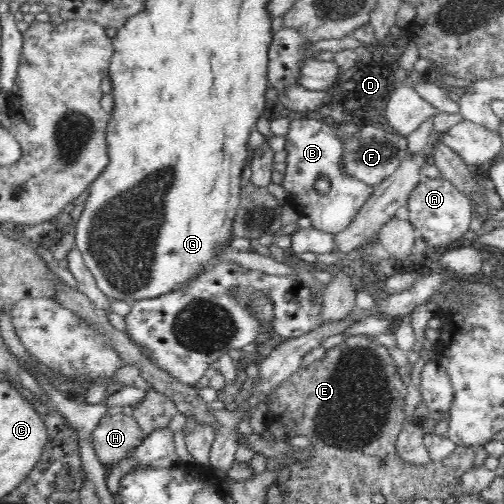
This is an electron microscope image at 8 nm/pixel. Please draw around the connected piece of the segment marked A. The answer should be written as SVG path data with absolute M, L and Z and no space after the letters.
M442 176L435 179L422 179L415 186L409 198L409 220L418 235L422 237L427 246L438 247L460 244L460 240L470 228L473 208L470 199L462 191Z

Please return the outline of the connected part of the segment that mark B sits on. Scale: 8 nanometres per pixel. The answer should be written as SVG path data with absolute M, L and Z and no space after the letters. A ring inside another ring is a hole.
M292 117L285 138L287 167L282 184L289 194L287 203L301 216L308 216L312 228L332 234L346 230L366 200L370 200L374 187L348 176L343 170L343 144L336 127L312 117ZM320 174L327 175L330 180L331 187L327 193L320 193L314 188L314 180Z

